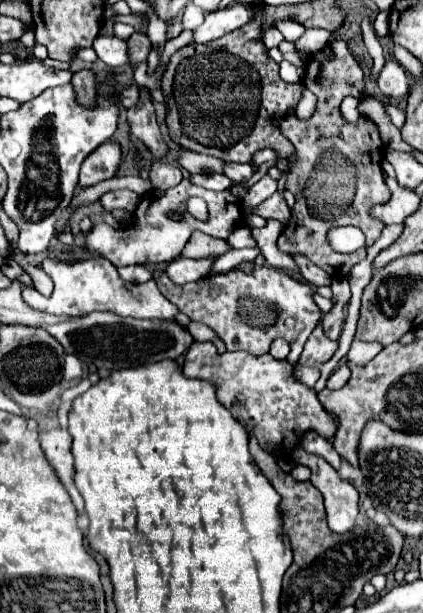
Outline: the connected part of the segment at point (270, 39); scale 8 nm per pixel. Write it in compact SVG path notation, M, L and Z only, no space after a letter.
M267 28L265 34L263 34L263 42L265 42L267 48L275 48L275 46L279 46L279 44L283 42L283 36L279 34L279 30L275 30L275 28Z

